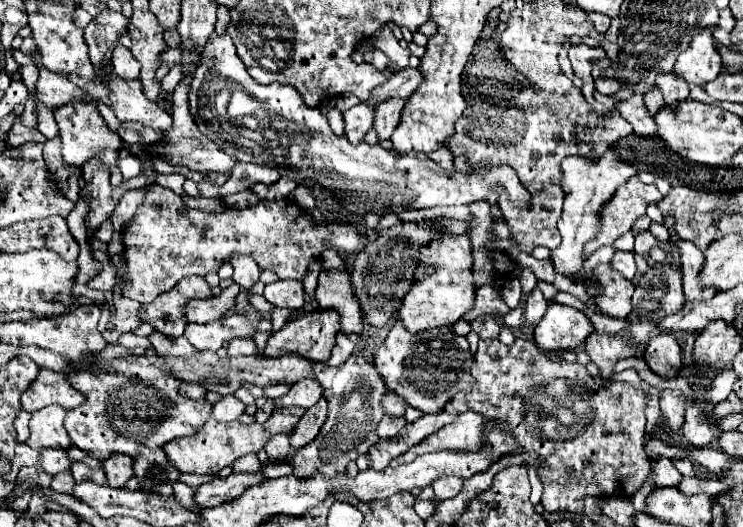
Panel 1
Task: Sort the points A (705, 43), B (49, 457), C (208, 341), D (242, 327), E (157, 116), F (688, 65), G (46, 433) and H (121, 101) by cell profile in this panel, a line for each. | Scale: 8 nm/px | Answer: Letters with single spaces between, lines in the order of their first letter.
A F
B
C D
E H
G

